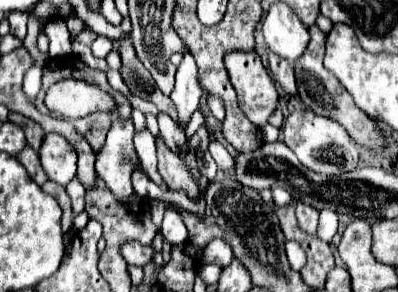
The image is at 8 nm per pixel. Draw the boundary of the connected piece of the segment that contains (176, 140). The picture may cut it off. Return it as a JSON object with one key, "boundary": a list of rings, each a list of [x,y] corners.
{"boundary":[[[164,113],[158,115],[158,123],[160,123],[160,135],[162,135],[166,147],[168,147],[172,153],[178,155],[178,153],[182,151],[184,143],[186,143],[186,135],[184,135],[182,131],[178,131],[176,121],[170,119],[170,117],[164,115]]]}

